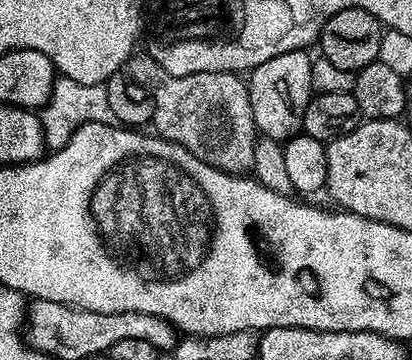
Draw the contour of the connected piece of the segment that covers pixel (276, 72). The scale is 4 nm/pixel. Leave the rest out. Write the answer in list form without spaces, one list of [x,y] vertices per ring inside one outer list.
[[[306,49],[284,51],[268,63],[260,63],[249,70],[248,88],[255,130],[263,137],[271,137],[283,143],[294,137],[302,128],[304,107],[308,107],[312,90],[312,57]]]

